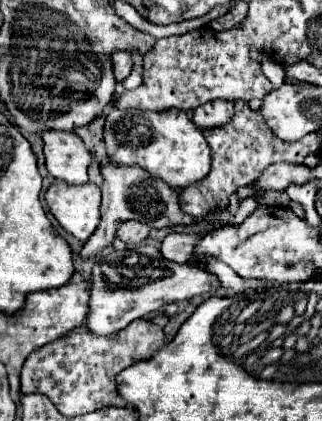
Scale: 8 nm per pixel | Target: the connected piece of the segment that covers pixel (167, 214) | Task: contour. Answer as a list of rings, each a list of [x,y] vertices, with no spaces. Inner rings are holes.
[[[106,164],[102,168],[104,184],[102,184],[102,206],[100,206],[100,224],[96,232],[88,238],[84,244],[80,256],[94,258],[98,252],[102,252],[106,246],[112,244],[116,238],[116,230],[124,220],[142,220],[150,222],[150,228],[164,228],[164,226],[174,226],[174,224],[192,224],[196,222],[194,218],[186,216],[180,212],[178,206],[178,192],[166,186],[164,182],[158,182],[154,178],[148,178],[144,170],[138,168],[128,168],[128,166],[114,166]]]

